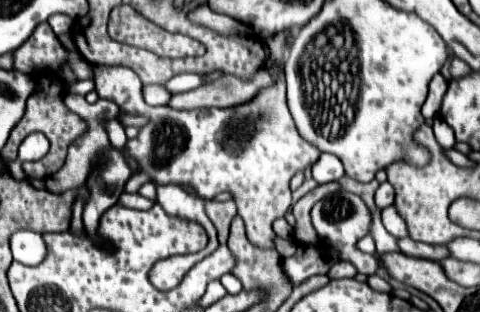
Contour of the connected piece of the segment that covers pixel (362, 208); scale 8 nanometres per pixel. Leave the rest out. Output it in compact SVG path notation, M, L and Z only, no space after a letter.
M336 192L336 194L330 194L330 196L322 198L322 200L318 200L318 204L314 204L310 216L312 216L312 226L314 226L314 230L318 232L320 242L326 240L328 246L334 246L334 250L340 254L340 258L346 260L346 262L352 262L360 274L370 276L370 274L374 274L374 272L380 268L380 264L378 264L378 260L376 260L374 256L364 254L364 252L360 252L360 250L356 248L356 242L358 242L362 236L368 234L370 220L372 220L372 218L370 218L370 210L366 208L366 204L362 202L360 196L350 194L350 192Z

